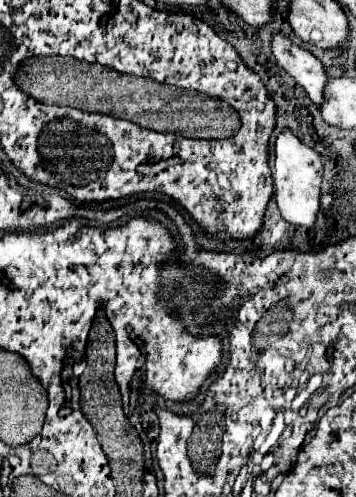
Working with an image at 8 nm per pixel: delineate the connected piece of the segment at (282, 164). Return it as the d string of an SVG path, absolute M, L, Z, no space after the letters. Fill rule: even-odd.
M284 129L276 139L276 159L274 159L274 191L276 203L282 217L306 229L312 229L316 223L316 215L320 211L320 183L322 183L322 161L320 155L304 145L290 129Z

